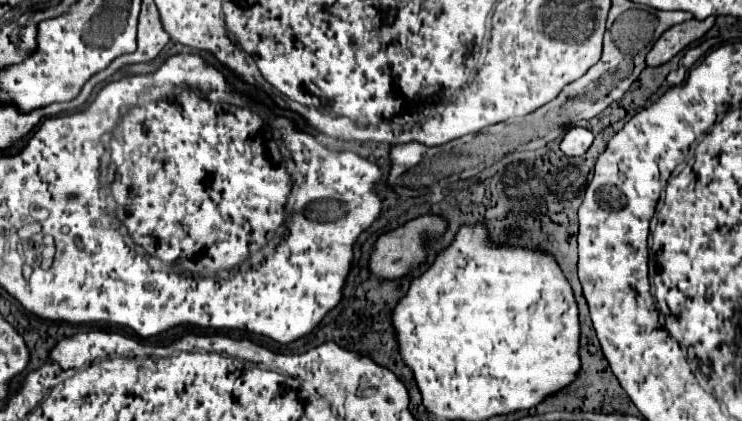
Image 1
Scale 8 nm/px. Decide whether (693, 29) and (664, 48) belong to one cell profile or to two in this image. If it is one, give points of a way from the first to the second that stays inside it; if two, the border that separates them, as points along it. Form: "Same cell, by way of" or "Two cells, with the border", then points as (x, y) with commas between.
Same cell, by way of (677, 35)

